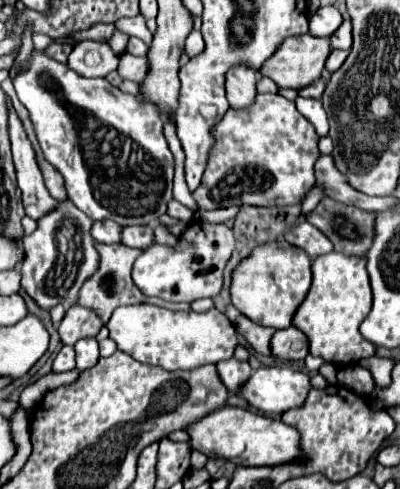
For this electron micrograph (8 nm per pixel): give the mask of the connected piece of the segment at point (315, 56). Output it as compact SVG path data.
M298 34L298 36L286 38L276 48L276 52L262 64L262 68L258 72L260 72L260 76L268 76L270 80L274 80L280 88L300 90L320 78L320 72L324 68L328 54L330 54L330 40L328 38L314 38L310 34Z

